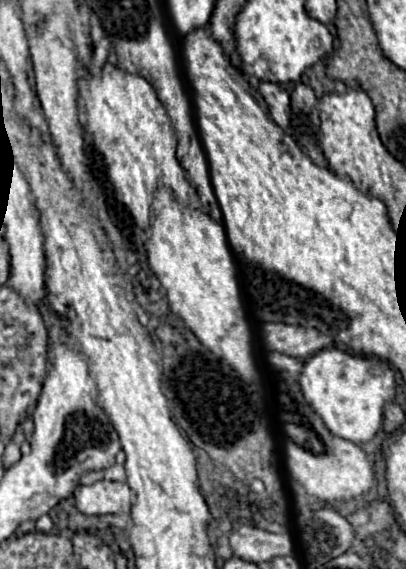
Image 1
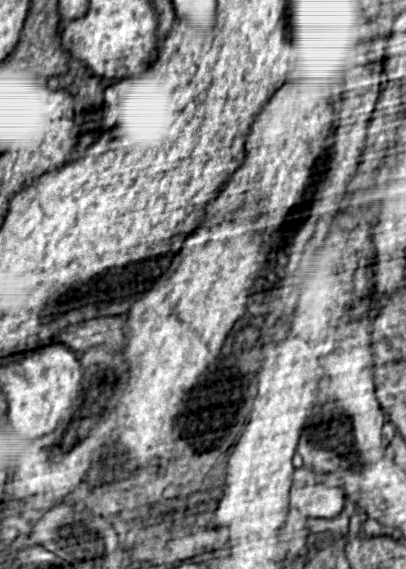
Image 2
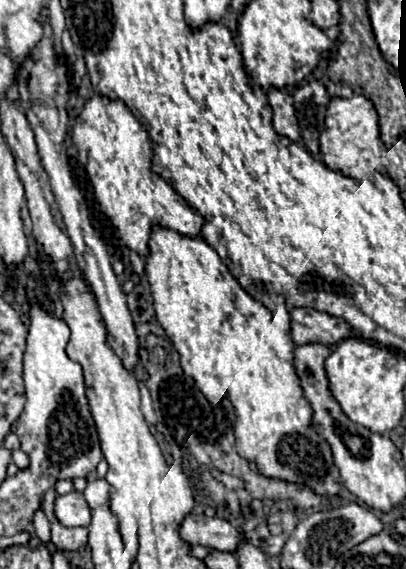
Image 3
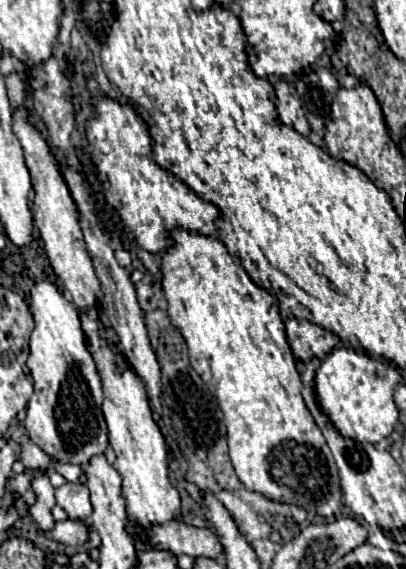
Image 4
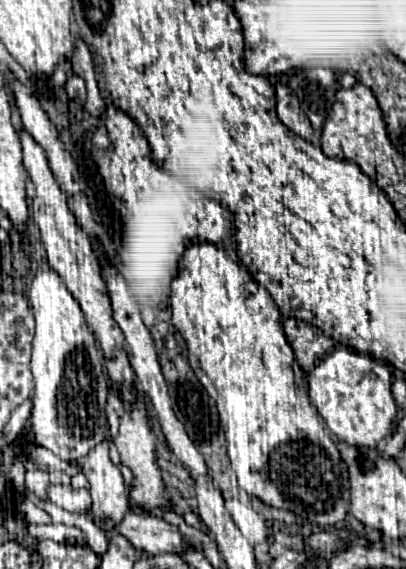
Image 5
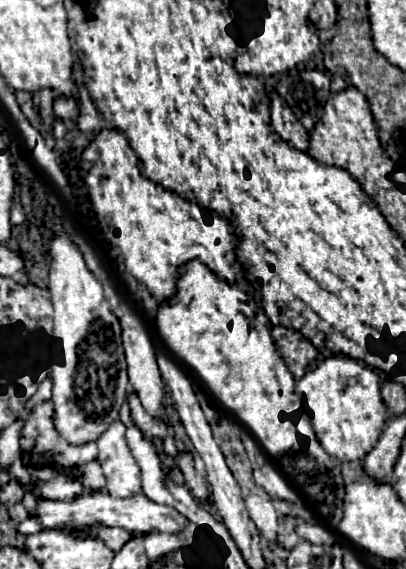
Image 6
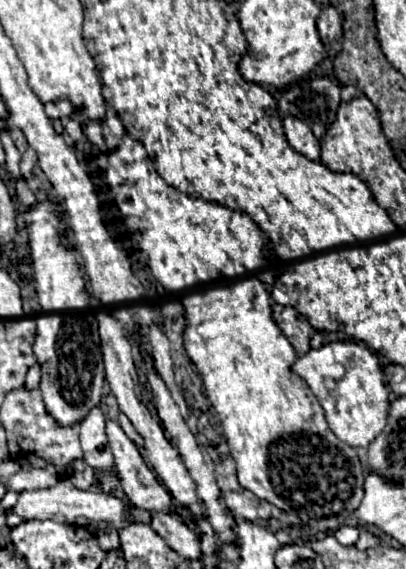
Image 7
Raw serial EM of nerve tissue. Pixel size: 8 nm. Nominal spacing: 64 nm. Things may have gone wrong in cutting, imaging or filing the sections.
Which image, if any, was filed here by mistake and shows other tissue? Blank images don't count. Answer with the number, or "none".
none

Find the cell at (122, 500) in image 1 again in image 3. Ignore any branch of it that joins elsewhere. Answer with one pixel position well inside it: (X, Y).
(73, 510)

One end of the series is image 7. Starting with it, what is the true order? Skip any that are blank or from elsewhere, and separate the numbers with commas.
7, 6, 5, 4, 3, 2, 1

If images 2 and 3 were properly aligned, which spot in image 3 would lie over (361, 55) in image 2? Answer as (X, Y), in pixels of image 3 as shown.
(38, 64)

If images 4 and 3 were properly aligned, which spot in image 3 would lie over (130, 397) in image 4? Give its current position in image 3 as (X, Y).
(124, 406)

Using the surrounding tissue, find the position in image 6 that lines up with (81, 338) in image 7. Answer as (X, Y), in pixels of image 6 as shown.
(105, 339)

